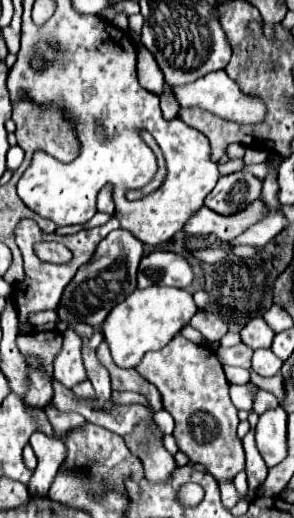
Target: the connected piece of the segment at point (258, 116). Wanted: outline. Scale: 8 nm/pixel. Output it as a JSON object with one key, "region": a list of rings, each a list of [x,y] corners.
{"region":[[[219,70],[219,72],[211,72],[209,76],[203,76],[201,80],[195,80],[193,84],[185,84],[181,88],[173,88],[173,94],[175,98],[179,100],[179,104],[183,108],[189,108],[189,106],[199,106],[203,110],[209,110],[211,114],[215,116],[227,116],[239,124],[257,124],[265,118],[267,114],[267,108],[265,108],[265,102],[259,98],[259,96],[251,96],[251,94],[245,94],[241,92],[241,88],[237,86],[235,80],[231,80],[227,76],[225,70]]]}

